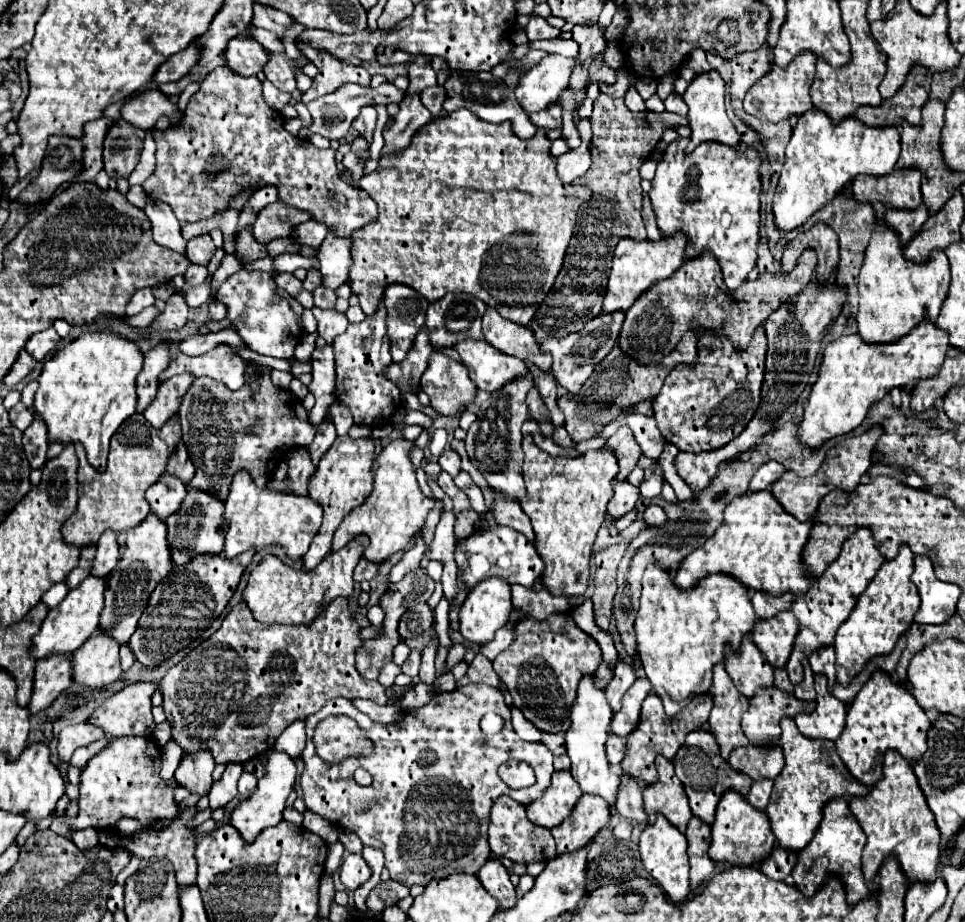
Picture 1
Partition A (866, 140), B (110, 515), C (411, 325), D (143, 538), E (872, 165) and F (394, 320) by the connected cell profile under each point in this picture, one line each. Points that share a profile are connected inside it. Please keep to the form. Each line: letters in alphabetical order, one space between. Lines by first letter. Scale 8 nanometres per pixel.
A E
B
C F
D

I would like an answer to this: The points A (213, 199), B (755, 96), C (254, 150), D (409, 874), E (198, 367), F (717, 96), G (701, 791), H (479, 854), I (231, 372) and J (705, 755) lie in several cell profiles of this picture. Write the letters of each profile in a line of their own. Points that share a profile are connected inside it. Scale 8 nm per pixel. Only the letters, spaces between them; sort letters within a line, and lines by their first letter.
A C
B
D H
E I
F
G J

